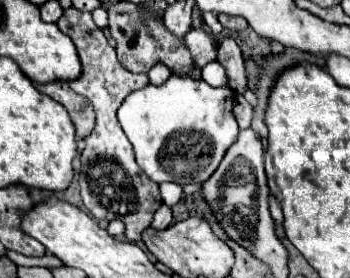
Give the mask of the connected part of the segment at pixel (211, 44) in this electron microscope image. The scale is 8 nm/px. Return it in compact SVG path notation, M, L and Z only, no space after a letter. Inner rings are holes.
M190 28L184 38L186 38L188 50L192 52L198 68L204 68L206 64L216 60L216 56L218 56L218 42L206 30Z

